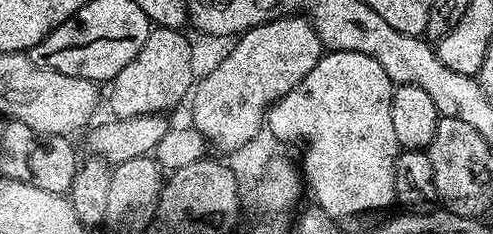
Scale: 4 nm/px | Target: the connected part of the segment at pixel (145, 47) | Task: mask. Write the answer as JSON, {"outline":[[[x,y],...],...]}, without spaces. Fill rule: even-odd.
{"outline":[[[154,28],[146,36],[146,44],[142,44],[138,56],[112,78],[106,90],[106,106],[108,102],[115,117],[167,115],[168,110],[191,95],[194,89],[192,46],[187,36],[178,31],[176,28]]]}

